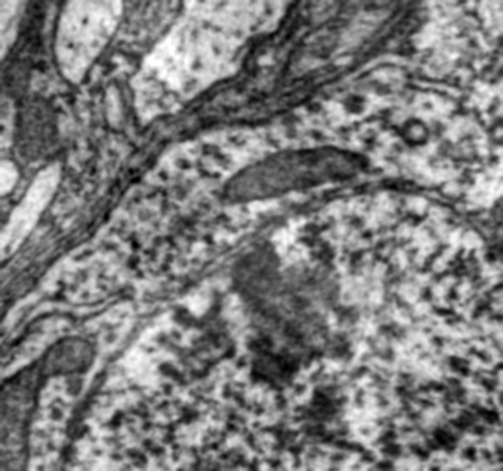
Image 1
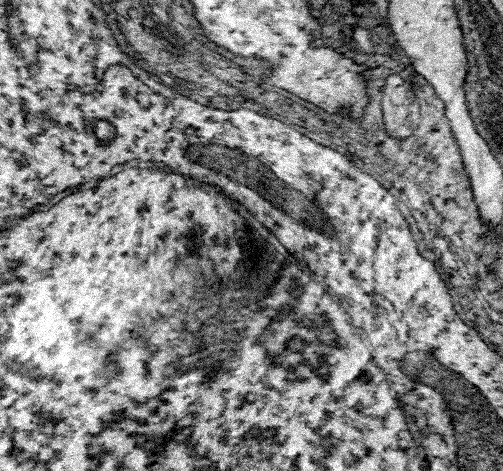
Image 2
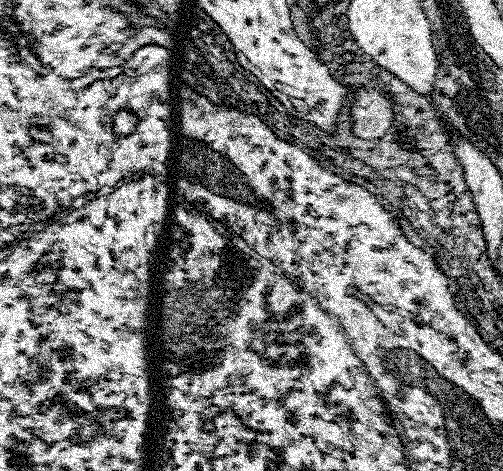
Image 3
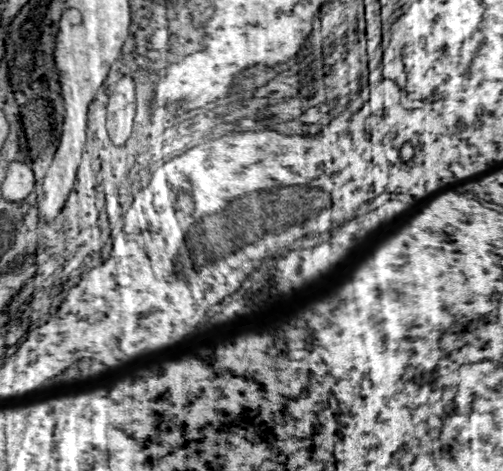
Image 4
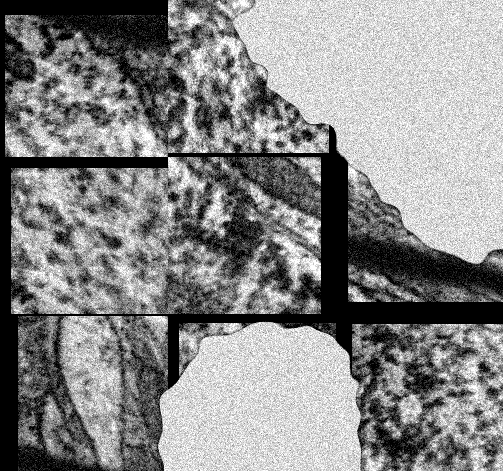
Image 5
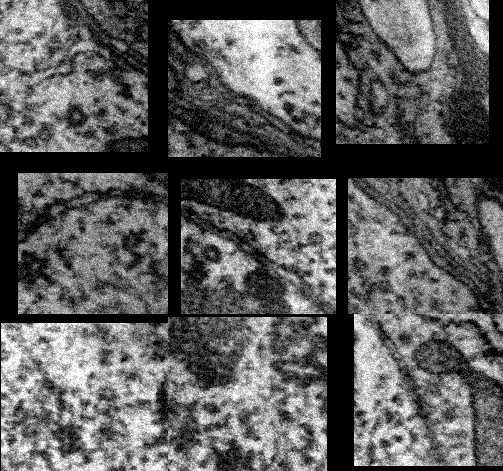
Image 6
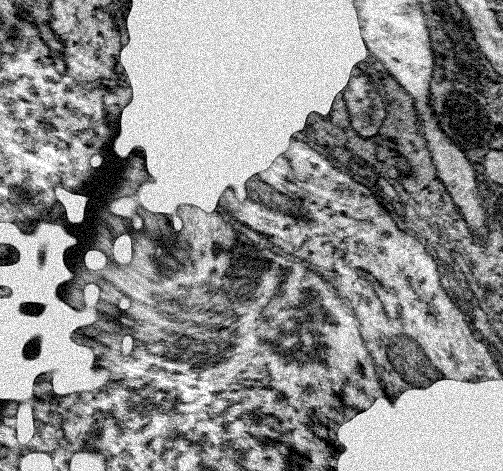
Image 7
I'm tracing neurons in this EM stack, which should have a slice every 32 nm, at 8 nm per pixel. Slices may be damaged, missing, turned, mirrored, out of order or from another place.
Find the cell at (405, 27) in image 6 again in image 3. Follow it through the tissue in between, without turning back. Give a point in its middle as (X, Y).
(382, 12)

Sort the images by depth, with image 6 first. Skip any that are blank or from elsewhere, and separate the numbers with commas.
6, 1, 3, 7, 2, 4, 5

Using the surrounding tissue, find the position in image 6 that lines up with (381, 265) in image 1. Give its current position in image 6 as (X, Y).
(129, 273)

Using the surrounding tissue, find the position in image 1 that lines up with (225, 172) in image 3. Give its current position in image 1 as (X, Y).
(251, 178)

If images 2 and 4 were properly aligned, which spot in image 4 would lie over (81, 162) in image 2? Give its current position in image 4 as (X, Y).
(433, 179)

